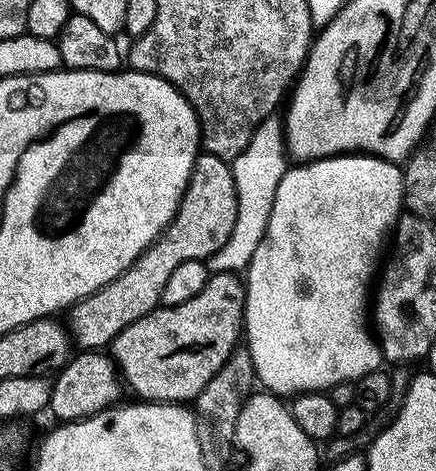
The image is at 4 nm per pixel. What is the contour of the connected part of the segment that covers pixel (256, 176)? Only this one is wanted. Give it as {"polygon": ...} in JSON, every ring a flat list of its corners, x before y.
{"polygon":[[279,116,267,117,254,131,246,151,238,155,230,162,232,174,234,175,234,187,238,191,238,219,234,219,234,231,230,231,230,239,226,247,214,251,206,262,209,274,213,273,235,273,247,270,248,264,254,259,254,251,258,251,258,243,264,241,266,227,270,223,270,211,274,207,274,195,278,195,278,183,282,175,290,168,290,158,284,147,284,126]]}

